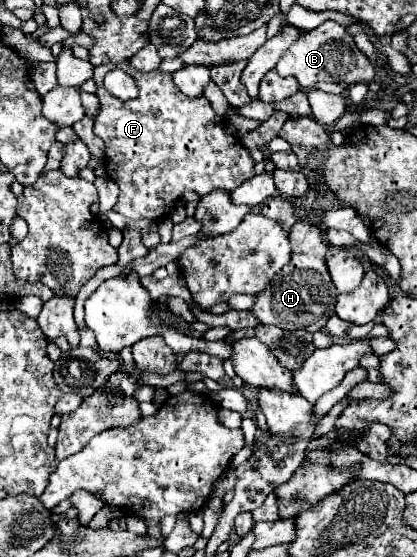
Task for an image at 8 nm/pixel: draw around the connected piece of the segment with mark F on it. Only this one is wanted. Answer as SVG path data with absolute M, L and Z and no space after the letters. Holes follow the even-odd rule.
M123 61L123 63L107 63L101 67L95 67L93 79L97 83L97 97L101 101L101 111L95 117L93 133L101 137L105 143L107 177L119 185L119 197L113 211L125 215L127 219L143 219L143 217L161 219L165 217L165 213L173 209L173 205L179 201L179 197L185 191L195 191L199 197L205 197L207 193L213 193L217 189L231 191L255 175L255 169L253 169L255 161L249 157L247 149L241 145L239 139L225 133L223 129L225 121L223 117L215 115L207 97L193 99L183 95L173 83L171 73L161 73L161 71L143 73L133 69L127 61ZM111 69L123 69L135 79L139 89L137 99L129 103L113 101L113 95L109 95L109 91L103 87L103 77Z

